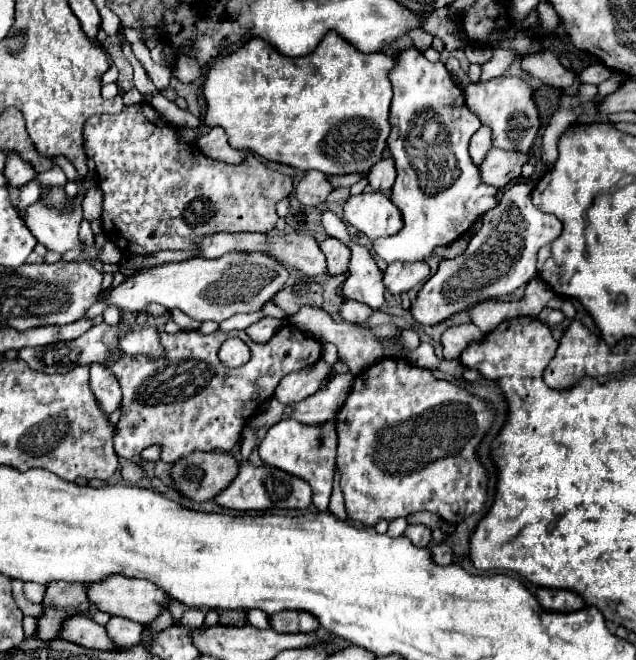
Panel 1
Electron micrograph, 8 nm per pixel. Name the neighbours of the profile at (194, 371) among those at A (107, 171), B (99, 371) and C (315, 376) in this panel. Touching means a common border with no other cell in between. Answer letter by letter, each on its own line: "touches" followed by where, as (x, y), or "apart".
A: apart
B: touches (118, 383)
C: touches (293, 371)

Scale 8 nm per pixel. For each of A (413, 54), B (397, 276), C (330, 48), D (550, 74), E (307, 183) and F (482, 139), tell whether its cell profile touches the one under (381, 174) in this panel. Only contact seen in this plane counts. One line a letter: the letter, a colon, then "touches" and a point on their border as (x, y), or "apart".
A: touches (395, 170)
B: apart
C: touches (374, 164)
D: apart
E: apart
F: apart

